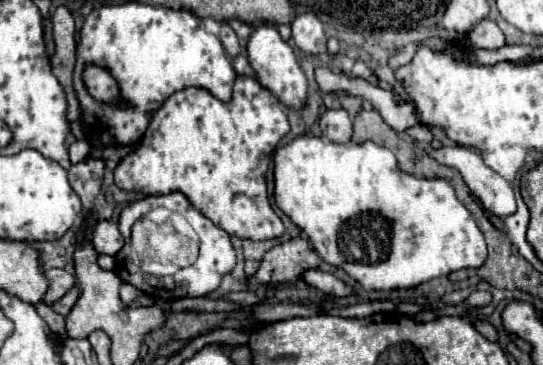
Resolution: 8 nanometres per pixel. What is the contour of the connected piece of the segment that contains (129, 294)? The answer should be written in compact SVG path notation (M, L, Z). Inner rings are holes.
M123 283L121 285L121 289L119 289L119 297L121 297L121 301L123 303L131 303L135 297L139 297L139 295L143 295L141 291L137 291L133 285L129 285L129 283Z

